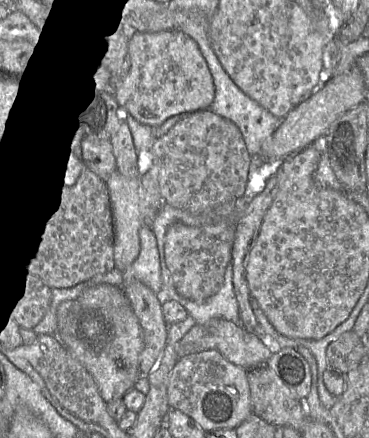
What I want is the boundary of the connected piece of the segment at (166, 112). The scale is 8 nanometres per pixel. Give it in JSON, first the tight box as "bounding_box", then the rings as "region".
{"bounding_box":[112,31,215,127],"region":[[[179,31],[128,36],[125,44],[127,71],[113,87],[112,100],[120,111],[143,125],[156,127],[168,118],[209,109],[215,87],[197,43]]]}

